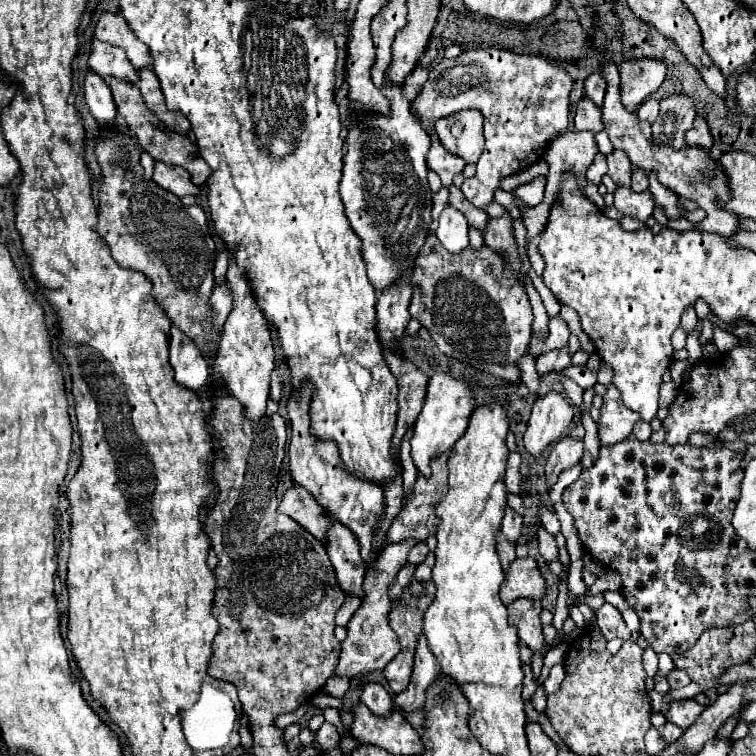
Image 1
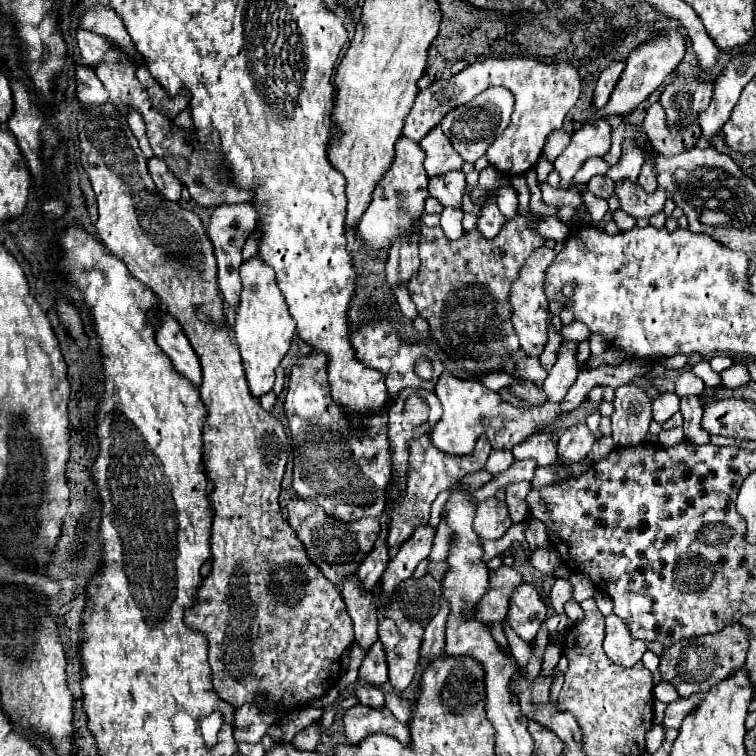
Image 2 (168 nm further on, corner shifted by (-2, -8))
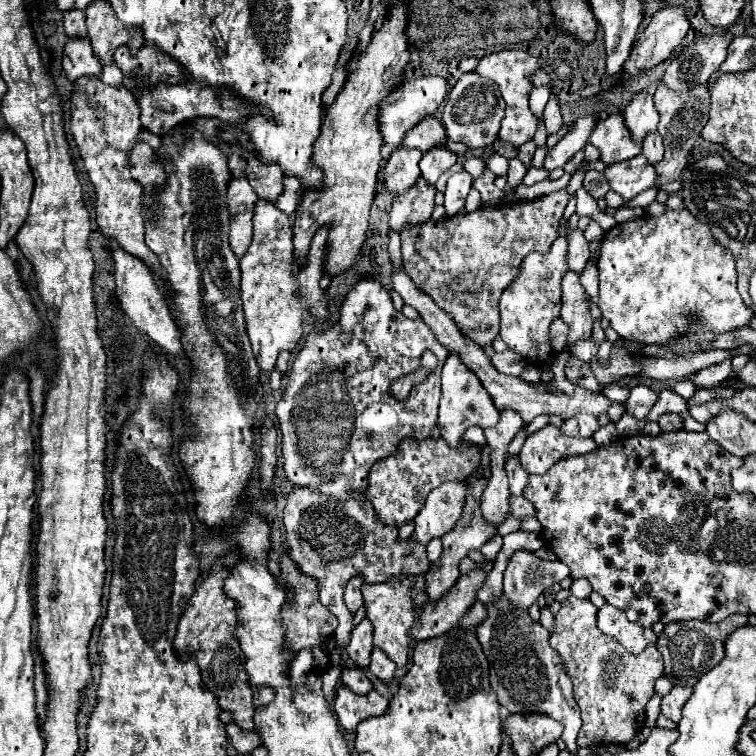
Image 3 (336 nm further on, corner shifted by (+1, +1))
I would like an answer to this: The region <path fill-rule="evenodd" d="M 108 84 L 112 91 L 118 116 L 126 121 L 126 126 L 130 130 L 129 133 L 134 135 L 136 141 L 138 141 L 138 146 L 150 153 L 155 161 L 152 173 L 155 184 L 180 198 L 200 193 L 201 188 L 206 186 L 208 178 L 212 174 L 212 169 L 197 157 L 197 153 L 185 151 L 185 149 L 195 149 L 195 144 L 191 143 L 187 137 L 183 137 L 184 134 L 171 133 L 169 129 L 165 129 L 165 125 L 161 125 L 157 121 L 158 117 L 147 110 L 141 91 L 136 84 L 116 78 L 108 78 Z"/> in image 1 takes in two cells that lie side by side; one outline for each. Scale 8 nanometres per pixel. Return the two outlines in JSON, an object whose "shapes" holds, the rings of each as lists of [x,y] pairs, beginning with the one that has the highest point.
{"shapes":[[[[108,78],[108,84],[112,91],[116,112],[118,112],[118,116],[121,116],[126,121],[126,126],[130,130],[129,133],[134,135],[136,141],[138,141],[138,146],[150,153],[155,162],[184,167],[190,174],[193,184],[197,187],[203,188],[206,186],[208,178],[212,174],[212,169],[197,157],[197,153],[187,153],[185,151],[185,149],[195,149],[195,144],[191,143],[187,137],[183,137],[184,134],[179,135],[179,132],[171,133],[169,129],[165,129],[165,125],[161,125],[157,121],[158,117],[155,117],[153,113],[150,113],[150,110],[147,110],[141,91],[136,84],[116,78]]],[[[155,162],[152,174],[156,185],[160,185],[176,197],[183,198],[186,195],[200,193],[201,188],[193,184],[190,174],[184,167]]]]}

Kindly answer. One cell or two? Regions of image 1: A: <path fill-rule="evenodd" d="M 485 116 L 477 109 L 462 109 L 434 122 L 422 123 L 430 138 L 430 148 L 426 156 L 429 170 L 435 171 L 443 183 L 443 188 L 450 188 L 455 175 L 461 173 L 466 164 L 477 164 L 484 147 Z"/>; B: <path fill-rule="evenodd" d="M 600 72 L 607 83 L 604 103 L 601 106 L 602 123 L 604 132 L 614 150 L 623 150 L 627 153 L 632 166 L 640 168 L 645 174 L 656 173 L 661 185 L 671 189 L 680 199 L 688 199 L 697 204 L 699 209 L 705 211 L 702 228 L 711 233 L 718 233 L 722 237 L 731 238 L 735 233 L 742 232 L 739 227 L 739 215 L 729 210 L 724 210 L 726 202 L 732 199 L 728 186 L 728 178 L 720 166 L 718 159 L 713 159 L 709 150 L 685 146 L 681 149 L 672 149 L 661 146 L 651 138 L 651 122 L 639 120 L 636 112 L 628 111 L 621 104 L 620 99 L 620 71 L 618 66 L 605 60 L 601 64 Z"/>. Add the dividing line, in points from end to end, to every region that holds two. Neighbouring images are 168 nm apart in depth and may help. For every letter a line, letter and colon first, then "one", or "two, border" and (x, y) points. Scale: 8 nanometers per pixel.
A: two, border (434, 122), (433, 128), (442, 146), (458, 155), (465, 164)
B: one

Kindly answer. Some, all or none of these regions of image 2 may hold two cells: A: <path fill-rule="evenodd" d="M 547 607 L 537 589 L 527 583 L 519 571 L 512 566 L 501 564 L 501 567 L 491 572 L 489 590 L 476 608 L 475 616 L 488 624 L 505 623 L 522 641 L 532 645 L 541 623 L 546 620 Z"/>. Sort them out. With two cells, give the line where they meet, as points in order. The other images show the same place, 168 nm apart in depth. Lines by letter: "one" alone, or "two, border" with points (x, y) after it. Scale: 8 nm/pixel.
A: two, border (525, 582), (510, 596), (504, 622)

